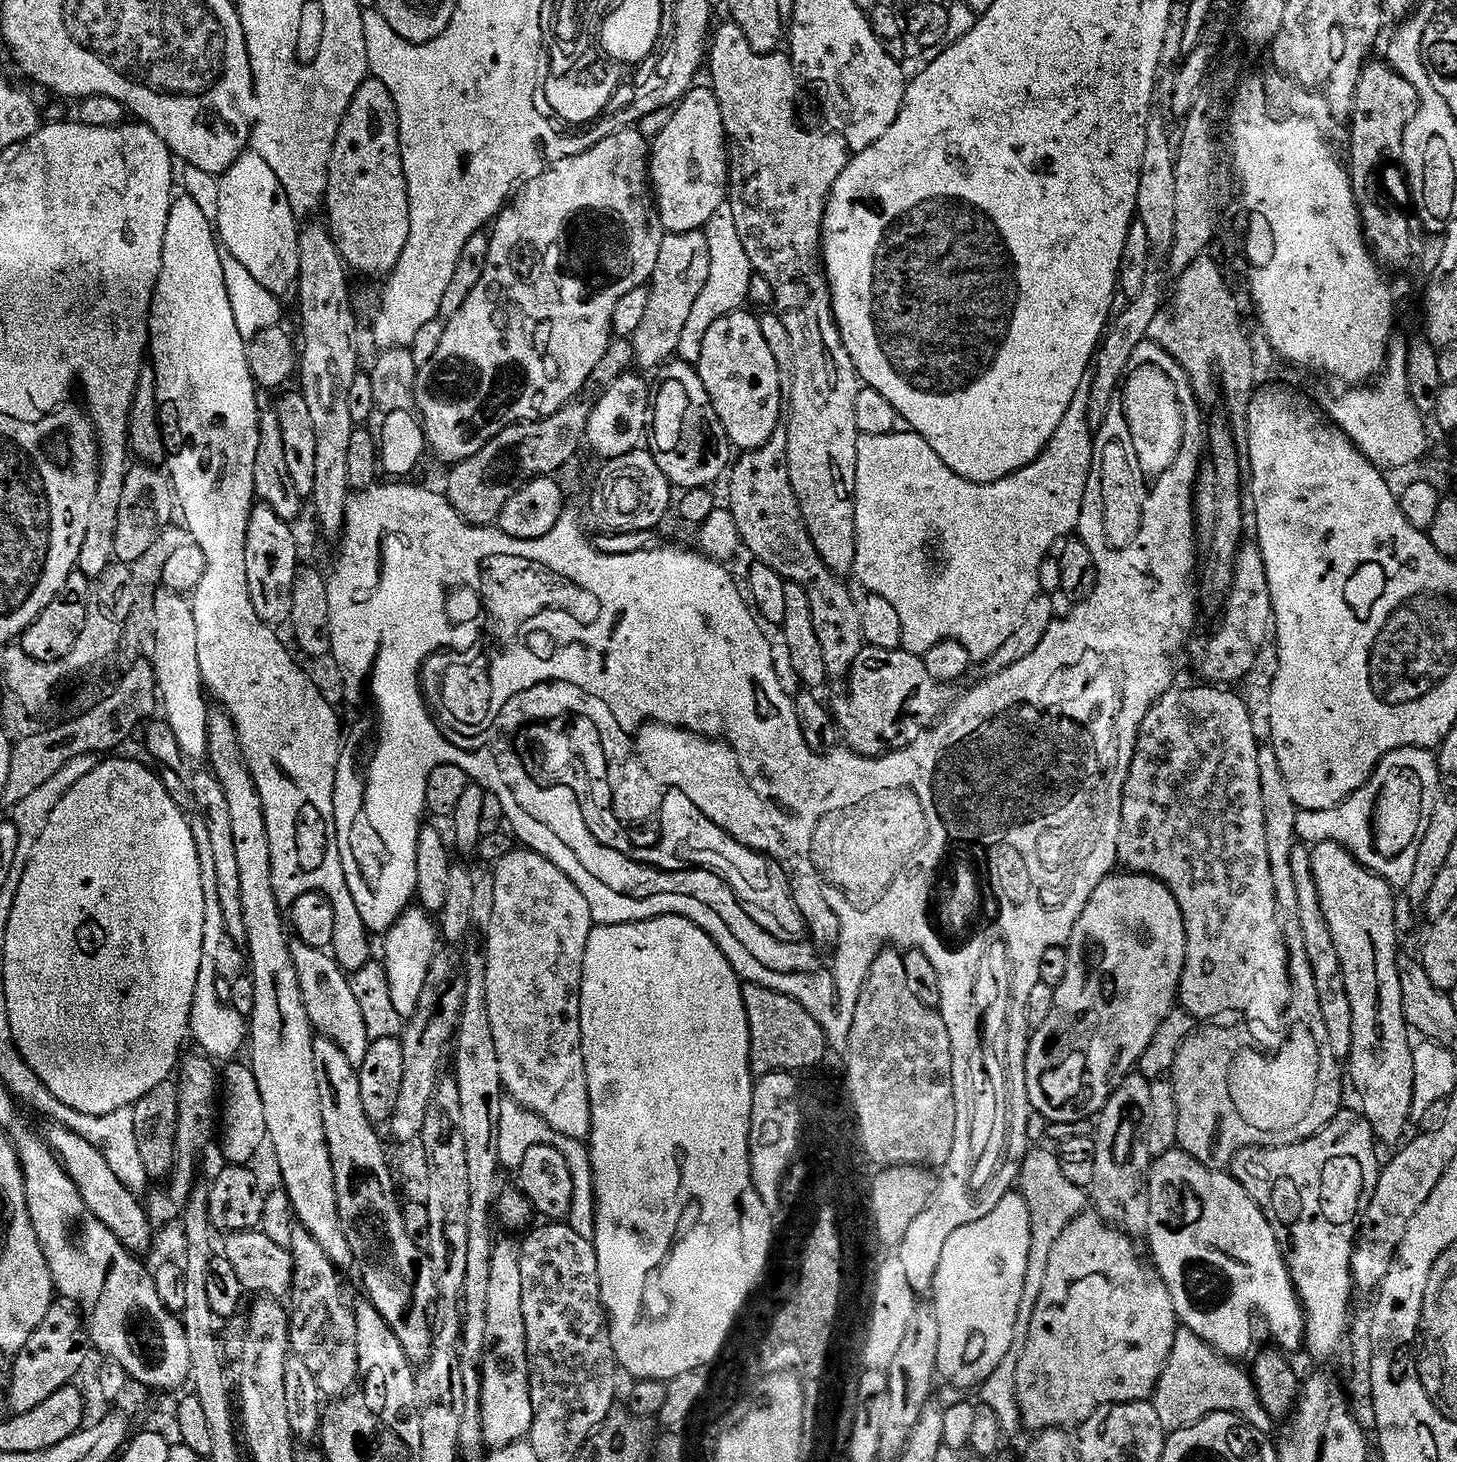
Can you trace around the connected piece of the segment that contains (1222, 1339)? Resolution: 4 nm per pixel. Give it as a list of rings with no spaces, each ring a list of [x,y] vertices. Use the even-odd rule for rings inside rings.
[[[1176,1148],[1160,1158],[1162,1177],[1151,1175],[1148,1187],[1148,1224],[1146,1240],[1150,1242],[1151,1263],[1163,1279],[1170,1292],[1174,1304],[1177,1321],[1189,1332],[1215,1349],[1225,1359],[1241,1360],[1248,1355],[1256,1340],[1256,1329],[1265,1326],[1271,1338],[1281,1351],[1293,1354],[1305,1343],[1305,1316],[1303,1304],[1300,1302],[1289,1276],[1280,1243],[1269,1220],[1262,1214],[1261,1208],[1250,1198],[1245,1188],[1224,1170],[1202,1166],[1200,1162]],[[1190,1260],[1210,1260],[1212,1264],[1222,1266],[1234,1282],[1234,1316],[1228,1314],[1200,1314],[1190,1310],[1184,1286],[1182,1286],[1182,1268]]]

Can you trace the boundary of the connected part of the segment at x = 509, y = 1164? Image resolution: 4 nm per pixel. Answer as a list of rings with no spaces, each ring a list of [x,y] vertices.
[[[508,1098],[503,1101],[501,1106],[501,1117],[498,1118],[498,1158],[500,1159],[500,1168],[512,1168],[518,1170],[522,1166],[522,1158],[526,1158],[526,1154],[530,1151],[530,1146],[538,1146],[539,1144],[553,1144],[560,1151],[562,1158],[566,1158],[566,1166],[570,1166],[570,1178],[574,1182],[574,1198],[570,1202],[570,1210],[566,1217],[568,1227],[574,1230],[574,1234],[587,1240],[595,1241],[596,1239],[596,1187],[594,1186],[594,1172],[592,1170],[592,1156],[588,1153],[587,1147],[581,1141],[571,1140],[565,1136],[560,1136],[543,1120],[538,1118],[532,1112],[516,1103],[515,1100]]]

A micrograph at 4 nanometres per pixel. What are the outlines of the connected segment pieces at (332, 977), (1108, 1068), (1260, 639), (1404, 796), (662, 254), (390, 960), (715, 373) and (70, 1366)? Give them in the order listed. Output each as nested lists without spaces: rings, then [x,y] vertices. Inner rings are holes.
[[[293,947],[292,961],[298,974],[298,986],[302,990],[302,1002],[306,1006],[306,1014],[313,1029],[330,1042],[334,1042],[338,1050],[342,1050],[350,1066],[359,1070],[362,1062],[366,1062],[369,1040],[361,1007],[354,998],[349,977],[327,951],[318,948]]]
[[[1113,874],[1107,876],[1094,894],[1090,894],[1090,902],[1082,910],[1082,914],[1074,922],[1073,933],[1070,934],[1068,943],[1068,965],[1066,966],[1066,978],[1054,989],[1056,997],[1050,1010],[1050,1018],[1042,1022],[1042,1026],[1031,1033],[1026,1054],[1026,1087],[1029,1090],[1029,1098],[1032,1103],[1033,1113],[1037,1117],[1045,1116],[1049,1125],[1064,1123],[1076,1123],[1083,1120],[1091,1121],[1106,1106],[1106,1102],[1114,1094],[1114,1090],[1126,1077],[1133,1075],[1134,1069],[1139,1065],[1142,1054],[1146,1054],[1146,1046],[1150,1046],[1150,1038],[1158,1034],[1158,1026],[1174,1011],[1174,1005],[1178,1000],[1180,979],[1184,969],[1186,958],[1186,934],[1190,931],[1184,925],[1182,910],[1170,894],[1168,887],[1161,880],[1155,880],[1153,876],[1141,876],[1139,874]]]
[[[1244,542],[1236,555],[1236,564],[1232,568],[1232,589],[1222,605],[1224,617],[1220,620],[1212,639],[1202,638],[1190,646],[1190,656],[1196,664],[1199,674],[1207,683],[1228,686],[1246,677],[1254,668],[1260,650],[1273,627],[1272,599],[1270,586],[1266,578],[1266,566],[1255,542]]]
[[[1399,748],[1389,756],[1381,758],[1367,784],[1343,800],[1337,808],[1317,812],[1297,811],[1296,835],[1308,846],[1322,842],[1338,842],[1362,867],[1370,869],[1375,876],[1380,876],[1393,886],[1399,884],[1407,886],[1410,878],[1414,878],[1414,862],[1418,859],[1418,846],[1422,846],[1422,838],[1426,838],[1430,814],[1434,814],[1434,798],[1437,790],[1436,756],[1427,748]]]
[[[703,231],[665,235],[662,250],[658,250],[658,266],[648,288],[646,315],[638,325],[636,333],[630,337],[637,369],[659,369],[677,355],[683,327],[689,321],[690,310],[693,309],[694,302],[709,276],[710,249]]]
[[[412,906],[401,914],[398,922],[394,922],[385,940],[386,960],[383,965],[389,982],[390,1000],[398,1014],[407,1018],[414,1014],[414,1010],[418,1010],[418,997],[422,995],[422,986],[426,986],[430,962],[438,951],[438,924],[423,908]]]
[[[734,311],[714,322],[706,331],[698,363],[702,386],[710,396],[724,433],[740,450],[766,446],[782,422],[778,362],[774,362],[774,354],[770,354],[770,346],[766,346],[766,338],[762,338],[759,319],[746,311]]]
[[[53,1303],[52,1309],[42,1318],[38,1330],[30,1334],[30,1342],[15,1353],[12,1361],[12,1381],[6,1390],[8,1404],[17,1416],[42,1406],[58,1390],[69,1387],[85,1371],[90,1353],[87,1327],[77,1309],[63,1303]],[[68,1307],[68,1308],[63,1308]],[[73,1379],[73,1380],[72,1380]]]

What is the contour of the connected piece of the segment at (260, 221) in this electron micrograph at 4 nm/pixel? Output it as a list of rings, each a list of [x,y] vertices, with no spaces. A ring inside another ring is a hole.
[[[245,150],[218,178],[220,184],[216,188],[216,216],[214,212],[214,228],[218,233],[219,243],[242,266],[250,272],[254,282],[264,286],[266,290],[274,295],[283,297],[288,287],[295,285],[300,278],[300,228],[298,218],[292,213],[290,202],[270,166],[262,162],[262,158],[254,151]]]

